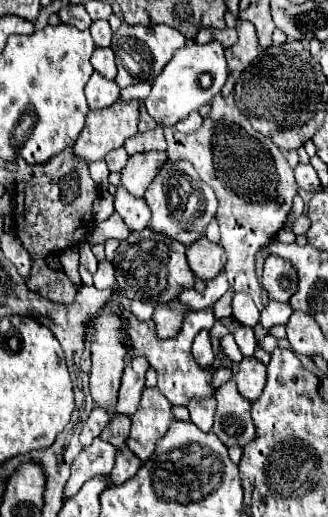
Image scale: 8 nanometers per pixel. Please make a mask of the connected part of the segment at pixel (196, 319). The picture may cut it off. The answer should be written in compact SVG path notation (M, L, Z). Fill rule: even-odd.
M213 307L207 309L199 309L193 311L185 317L183 327L179 331L177 337L173 339L157 339L155 337L155 329L153 329L153 321L139 321L135 315L127 313L129 319L129 335L131 335L131 345L133 345L133 355L145 355L149 359L149 365L157 369L157 387L163 391L163 395L173 403L173 405L183 405L187 407L189 403L189 413L191 413L191 421L201 429L201 431L211 431L213 425L213 415L215 415L215 399L209 399L215 395L215 387L213 387L213 373L217 371L215 367L199 367L195 363L195 357L191 355L191 343L193 337L201 331L201 329L211 329L215 323L215 315L213 315Z

